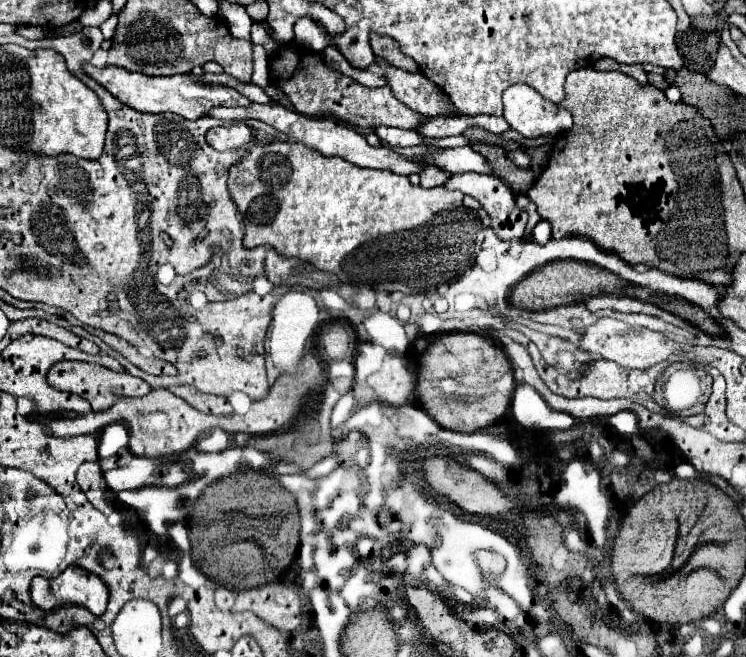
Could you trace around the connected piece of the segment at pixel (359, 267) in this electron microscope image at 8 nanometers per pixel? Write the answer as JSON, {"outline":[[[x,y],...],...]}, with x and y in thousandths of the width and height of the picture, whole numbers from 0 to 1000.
{"outline":[[[330,189],[284,195],[276,204],[276,213],[292,231],[330,225],[327,244],[316,247],[306,262],[306,292],[330,344],[327,377],[362,374],[375,390],[402,393],[432,414],[450,417],[456,429],[477,435],[488,429],[488,435],[496,438],[555,447],[617,423],[625,408],[630,408],[630,396],[635,402],[649,368],[649,344],[638,320],[625,320],[619,311],[622,295],[614,289],[552,283],[547,268],[525,259],[483,256],[456,237],[432,237],[397,216],[346,216],[338,195]]]}

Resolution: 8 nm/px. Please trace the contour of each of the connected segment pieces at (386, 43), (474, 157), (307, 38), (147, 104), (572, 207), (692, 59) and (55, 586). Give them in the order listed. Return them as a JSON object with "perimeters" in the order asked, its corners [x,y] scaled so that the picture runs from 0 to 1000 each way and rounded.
{"perimeters":[[[[501,52],[501,55],[496,55],[496,64],[499,64],[499,76],[504,85],[520,91],[531,104],[542,104],[547,110],[560,110],[560,97],[536,79],[536,73],[531,70],[531,61],[525,61],[520,55]]],[[[630,222],[619,225],[595,225],[579,237],[571,240],[574,250],[582,250],[603,265],[617,265],[617,262],[646,262],[646,265],[662,265],[660,250],[654,247],[651,237],[635,231]]],[[[397,30],[394,37],[394,61],[402,64],[405,70],[429,79],[437,73],[437,67],[442,67],[445,61],[437,61],[434,49],[426,43],[426,37],[421,37],[421,30]]],[[[110,97],[110,107],[126,119],[131,128],[137,128],[153,149],[158,149],[161,155],[166,155],[169,161],[177,161],[180,167],[188,170],[233,170],[249,183],[263,183],[271,180],[287,158],[298,158],[298,161],[332,161],[338,158],[330,146],[324,146],[319,137],[298,131],[298,128],[287,128],[287,131],[276,131],[268,128],[247,113],[236,113],[236,116],[196,116],[188,110],[172,110],[164,100],[139,100],[139,104],[129,104],[123,97]]],[[[794,100],[769,107],[761,119],[759,119],[759,149],[748,158],[753,164],[759,164],[767,177],[769,177],[769,192],[751,204],[743,216],[743,231],[740,240],[732,253],[732,259],[724,265],[724,271],[718,274],[718,280],[708,289],[708,301],[718,311],[724,329],[729,335],[735,335],[740,341],[740,362],[756,362],[756,359],[786,359],[791,362],[802,377],[812,381],[812,384],[826,384],[828,393],[834,393],[842,402],[866,402],[869,408],[882,408],[885,411],[885,384],[879,384],[879,371],[885,371],[885,359],[890,359],[890,341],[895,341],[895,335],[901,335],[901,323],[906,323],[906,311],[912,311],[912,301],[906,301],[906,286],[912,286],[912,280],[906,280],[906,262],[901,262],[901,237],[895,237],[895,201],[901,201],[901,195],[906,195],[906,189],[912,189],[912,183],[928,183],[928,189],[938,189],[938,195],[944,195],[944,201],[957,201],[952,183],[946,183],[930,161],[922,161],[917,155],[898,155],[887,137],[882,137],[874,128],[858,128],[855,122],[850,122],[842,113],[834,110],[802,110]]],[[[922,43],[920,49],[909,49],[909,76],[917,88],[917,100],[930,110],[949,113],[954,107],[965,58],[960,49],[941,49],[933,43]]],[[[97,861],[75,877],[75,883],[48,877],[40,889],[40,907],[43,916],[59,928],[72,928],[86,916],[97,916],[134,938],[145,919],[145,892],[131,877],[113,871],[113,865]]]]}

